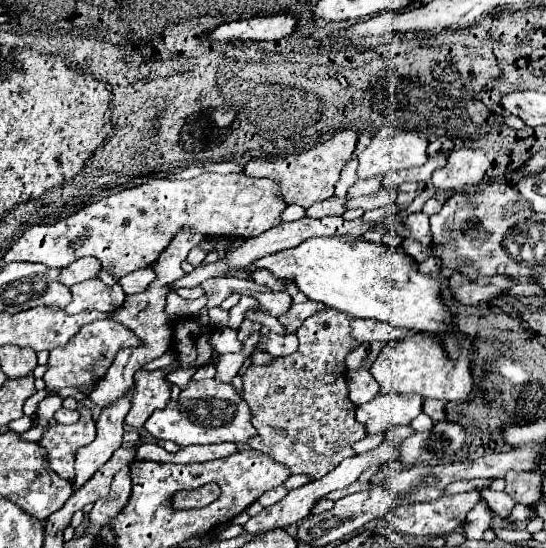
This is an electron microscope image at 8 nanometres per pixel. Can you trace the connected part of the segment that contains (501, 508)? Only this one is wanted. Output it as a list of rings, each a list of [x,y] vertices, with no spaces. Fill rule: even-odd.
[[[482,488],[482,496],[480,498],[490,506],[490,510],[494,514],[498,514],[502,518],[506,518],[512,512],[514,504],[516,504],[506,492],[494,492],[492,488]]]

